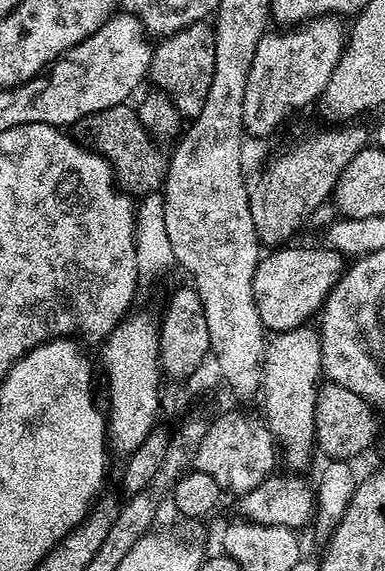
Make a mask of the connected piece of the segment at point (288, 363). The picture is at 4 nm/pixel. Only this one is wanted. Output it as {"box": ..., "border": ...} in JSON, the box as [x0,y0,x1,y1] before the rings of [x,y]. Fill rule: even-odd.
{"box":[261,324,323,472],"border":[[[304,324],[284,330],[266,343],[261,389],[262,413],[281,451],[282,461],[283,458],[287,461],[288,471],[303,472],[311,462],[311,450],[313,454],[316,449],[315,404],[323,377],[321,340],[314,325]]]}

